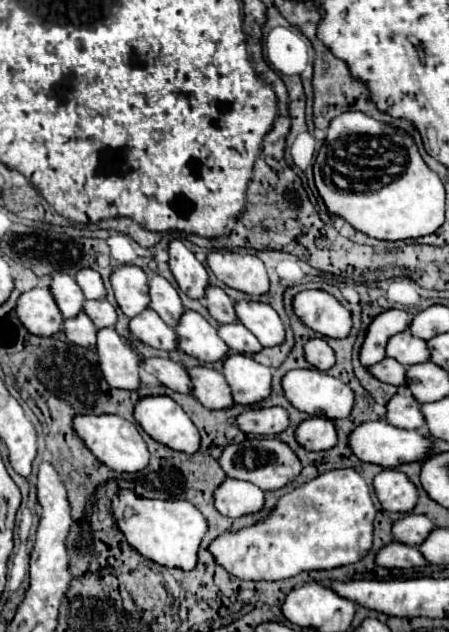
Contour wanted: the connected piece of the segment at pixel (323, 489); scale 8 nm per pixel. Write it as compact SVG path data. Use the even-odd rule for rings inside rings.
M333 469L315 477L303 487L297 487L295 491L283 495L273 513L265 521L245 527L237 533L219 535L211 543L209 551L213 553L219 565L223 565L231 575L239 579L279 581L295 577L303 571L335 569L361 561L373 547L373 519L375 519L375 505L371 501L371 493L365 479L353 469Z

